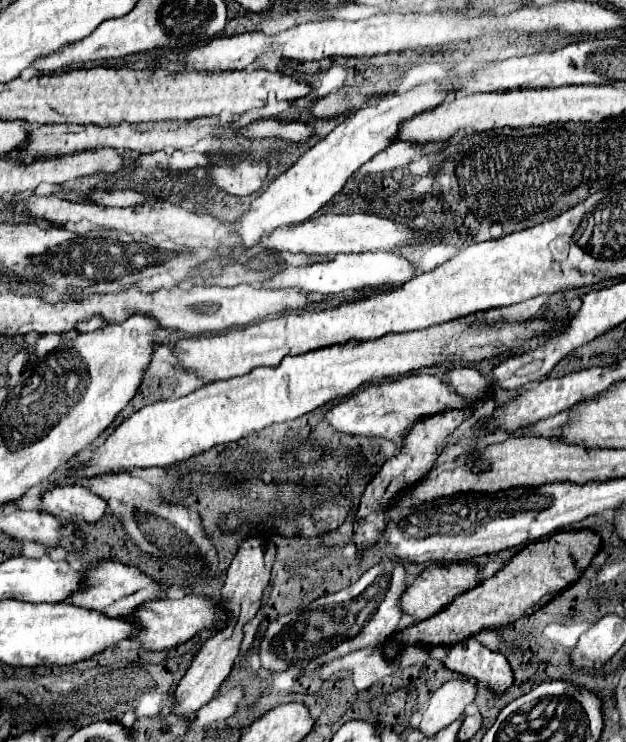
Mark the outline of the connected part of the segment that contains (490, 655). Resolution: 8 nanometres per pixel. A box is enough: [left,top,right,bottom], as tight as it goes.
[442,638,514,692]

